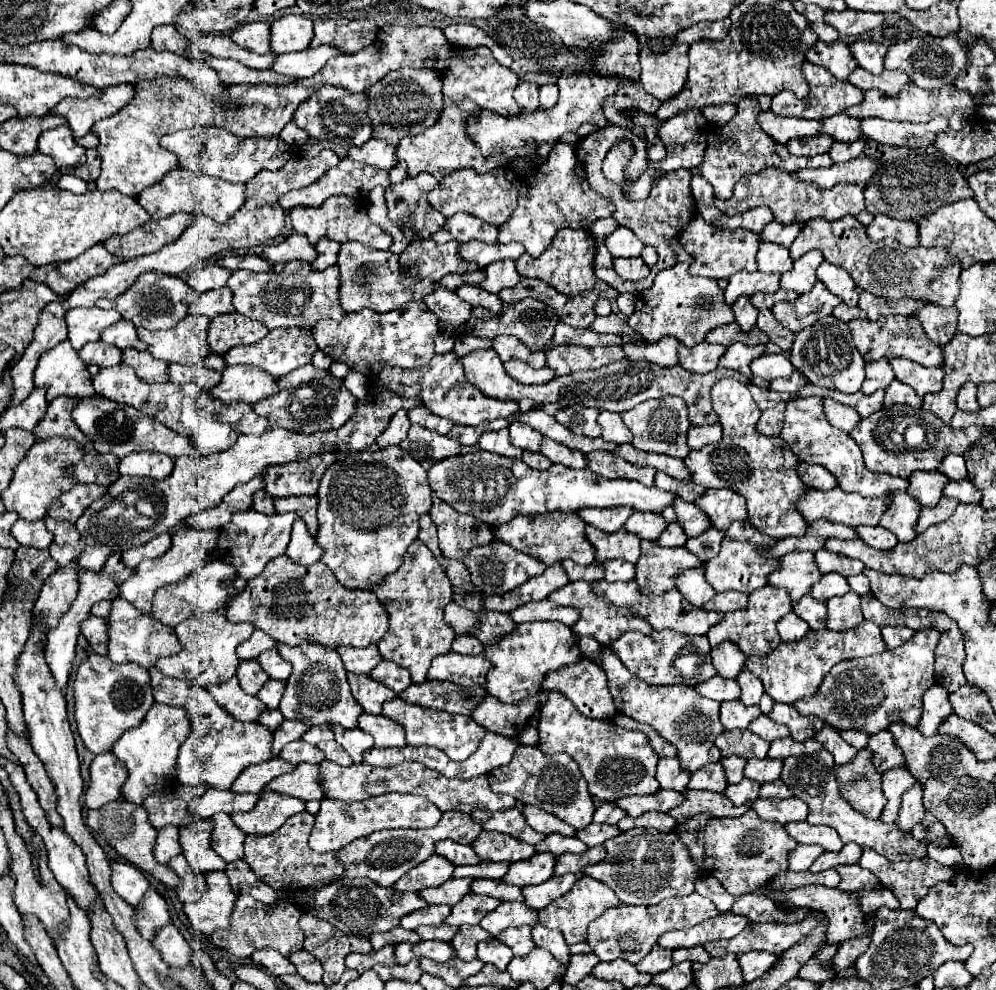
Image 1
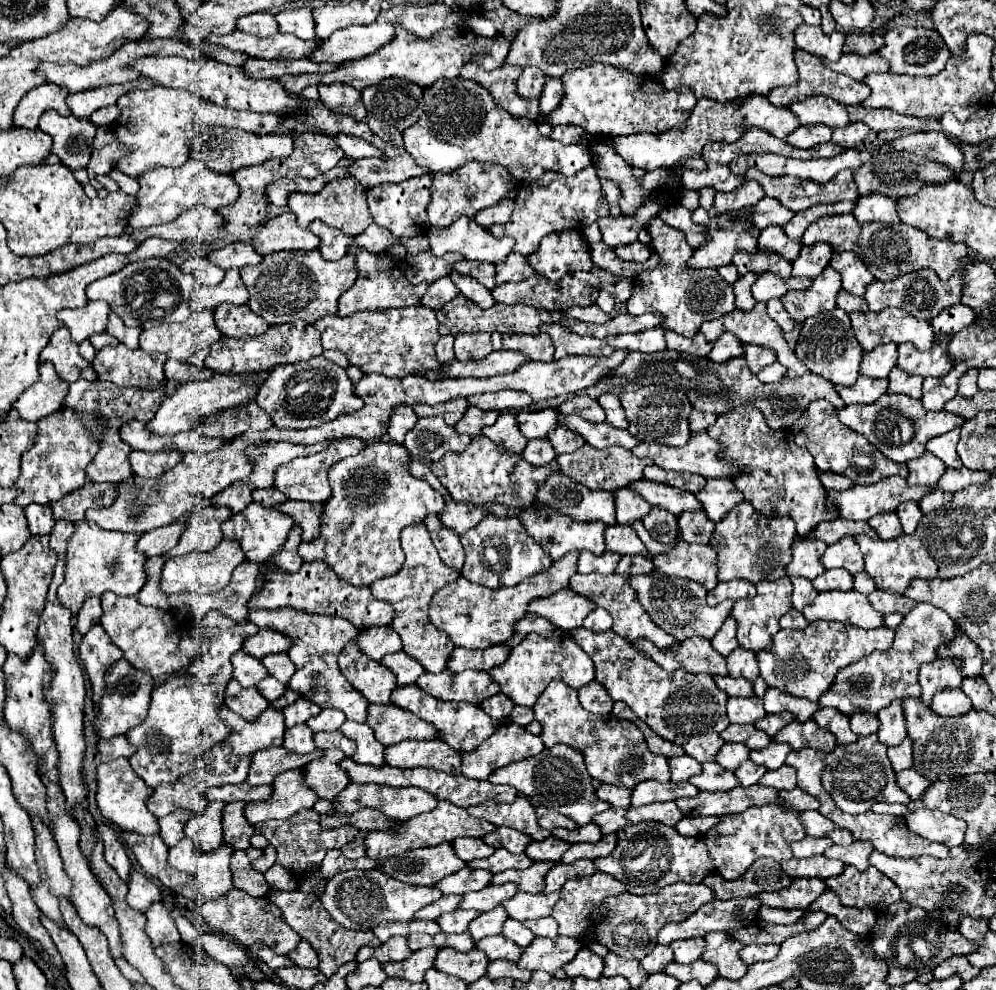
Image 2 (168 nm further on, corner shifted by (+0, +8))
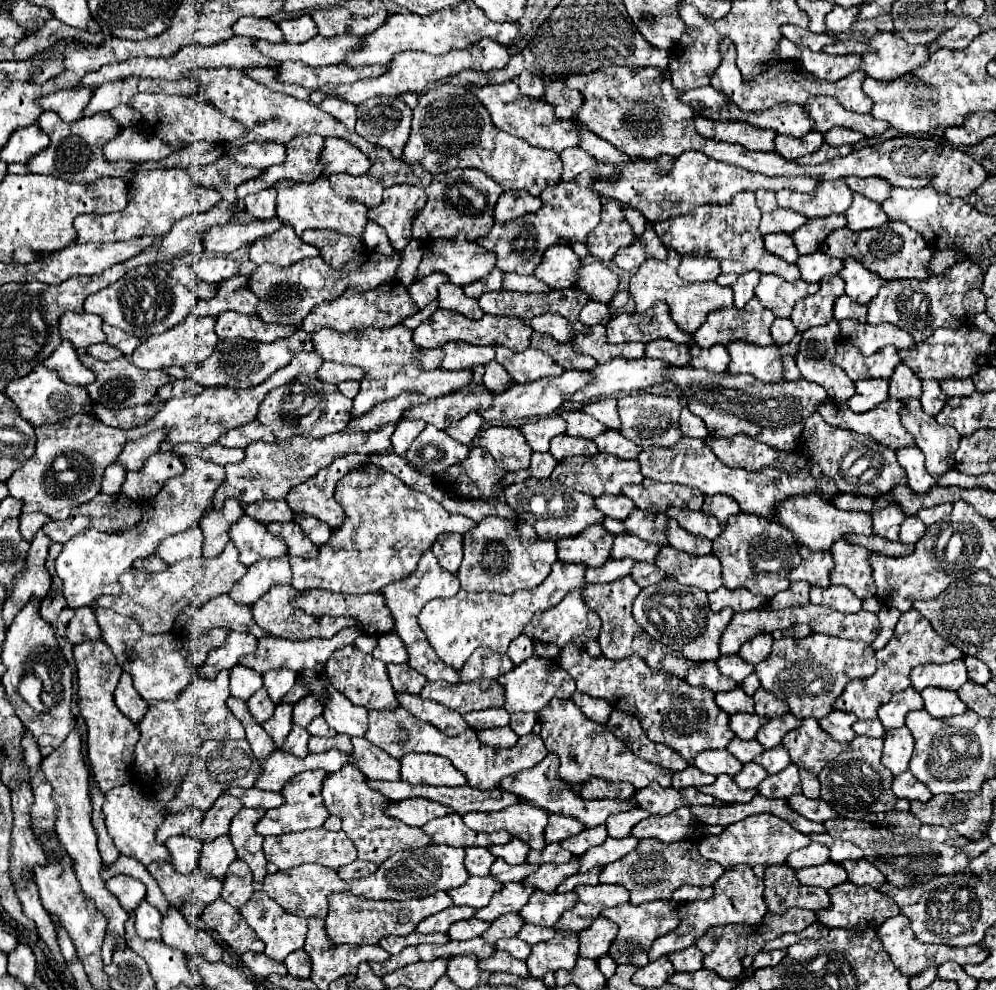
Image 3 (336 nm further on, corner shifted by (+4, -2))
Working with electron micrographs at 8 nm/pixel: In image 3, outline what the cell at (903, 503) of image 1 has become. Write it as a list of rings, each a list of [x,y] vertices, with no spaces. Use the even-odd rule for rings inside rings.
[[[907,516],[901,524],[901,532],[899,532],[899,540],[905,544],[915,544],[925,532],[923,522],[919,522],[917,516]]]

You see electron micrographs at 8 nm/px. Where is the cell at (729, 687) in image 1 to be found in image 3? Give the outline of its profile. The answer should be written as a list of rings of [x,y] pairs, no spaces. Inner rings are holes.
[[[741,686],[729,690],[729,692],[717,692],[715,694],[715,704],[725,710],[727,714],[737,714],[737,712],[753,712],[753,698],[743,692]]]

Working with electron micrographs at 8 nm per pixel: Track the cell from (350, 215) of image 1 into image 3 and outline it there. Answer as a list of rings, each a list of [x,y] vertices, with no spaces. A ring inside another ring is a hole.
[[[317,178],[311,184],[301,182],[277,182],[277,218],[283,224],[291,224],[297,236],[303,234],[307,228],[325,228],[335,230],[347,236],[361,236],[367,226],[367,208],[355,200],[347,200],[337,196],[327,178]]]

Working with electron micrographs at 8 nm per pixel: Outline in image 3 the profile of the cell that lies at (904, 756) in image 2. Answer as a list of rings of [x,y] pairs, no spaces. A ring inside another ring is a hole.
[[[901,726],[899,730],[885,734],[885,748],[881,762],[885,768],[889,768],[895,776],[903,774],[909,768],[909,758],[913,754],[913,736],[907,730],[907,726]]]

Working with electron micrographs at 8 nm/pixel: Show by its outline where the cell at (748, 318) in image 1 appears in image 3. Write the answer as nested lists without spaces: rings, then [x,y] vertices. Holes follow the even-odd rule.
[[[747,272],[739,276],[739,280],[731,286],[735,294],[735,308],[743,308],[753,298],[753,290],[759,284],[759,276],[761,276],[759,272]]]

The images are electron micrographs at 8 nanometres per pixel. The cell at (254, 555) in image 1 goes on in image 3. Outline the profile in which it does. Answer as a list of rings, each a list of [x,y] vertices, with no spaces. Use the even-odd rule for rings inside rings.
[[[241,516],[231,524],[227,532],[231,542],[239,550],[239,560],[245,566],[251,566],[263,558],[277,558],[279,554],[287,552],[287,544],[281,538],[273,536],[267,526],[257,522],[255,518]]]

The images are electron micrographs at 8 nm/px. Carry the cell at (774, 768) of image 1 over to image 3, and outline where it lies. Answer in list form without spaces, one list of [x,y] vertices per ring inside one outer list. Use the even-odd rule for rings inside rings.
[[[783,746],[765,750],[763,754],[759,754],[759,758],[755,758],[755,762],[761,764],[769,774],[779,774],[783,768],[787,768],[791,764],[789,754],[787,754],[787,750]]]

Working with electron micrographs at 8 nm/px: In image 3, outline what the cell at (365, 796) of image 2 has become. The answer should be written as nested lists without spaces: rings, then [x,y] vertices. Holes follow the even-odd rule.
[[[409,798],[409,800],[401,800],[401,802],[387,802],[385,814],[389,818],[401,820],[407,826],[423,826],[433,818],[441,818],[445,814],[451,814],[451,808],[427,800],[427,798]]]

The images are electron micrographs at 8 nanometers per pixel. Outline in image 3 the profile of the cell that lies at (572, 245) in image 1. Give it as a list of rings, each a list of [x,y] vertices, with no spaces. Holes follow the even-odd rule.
[[[551,246],[533,274],[553,290],[571,288],[579,280],[579,268],[579,256],[569,246]]]

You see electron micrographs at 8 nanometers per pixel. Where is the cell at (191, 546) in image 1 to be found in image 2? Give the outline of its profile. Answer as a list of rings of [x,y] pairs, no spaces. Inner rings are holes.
[[[203,508],[197,514],[191,514],[187,528],[179,540],[179,544],[167,552],[167,558],[173,556],[183,556],[189,554],[191,550],[197,552],[209,552],[215,546],[219,546],[219,542],[223,540],[223,532],[221,532],[221,524],[223,520],[227,520],[231,516],[231,508]]]

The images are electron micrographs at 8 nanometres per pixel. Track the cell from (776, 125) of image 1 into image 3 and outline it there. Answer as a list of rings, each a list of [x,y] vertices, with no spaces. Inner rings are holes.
[[[695,116],[695,128],[699,134],[723,140],[731,144],[741,144],[747,150],[759,150],[759,152],[773,152],[775,150],[775,130],[769,128],[757,128],[747,122],[717,122],[705,116]]]

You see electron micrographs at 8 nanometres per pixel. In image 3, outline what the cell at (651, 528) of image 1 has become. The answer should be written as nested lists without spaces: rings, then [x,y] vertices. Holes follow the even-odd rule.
[[[619,494],[615,498],[611,496],[603,496],[603,498],[597,498],[595,506],[609,518],[615,518],[615,520],[625,520],[633,510],[635,510],[635,504],[631,498]]]

